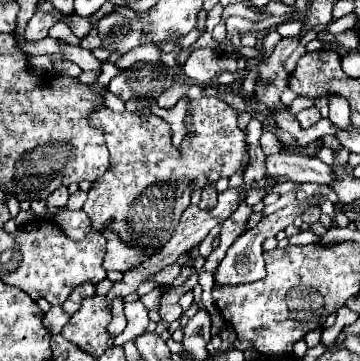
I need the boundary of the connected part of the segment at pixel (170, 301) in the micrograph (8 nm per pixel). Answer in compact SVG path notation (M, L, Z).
M196 271L181 287L171 287L170 290L164 292L159 310L159 314L163 320L170 324L181 318L183 309L179 306L178 301L186 292L192 290L198 282L198 276L199 271Z

